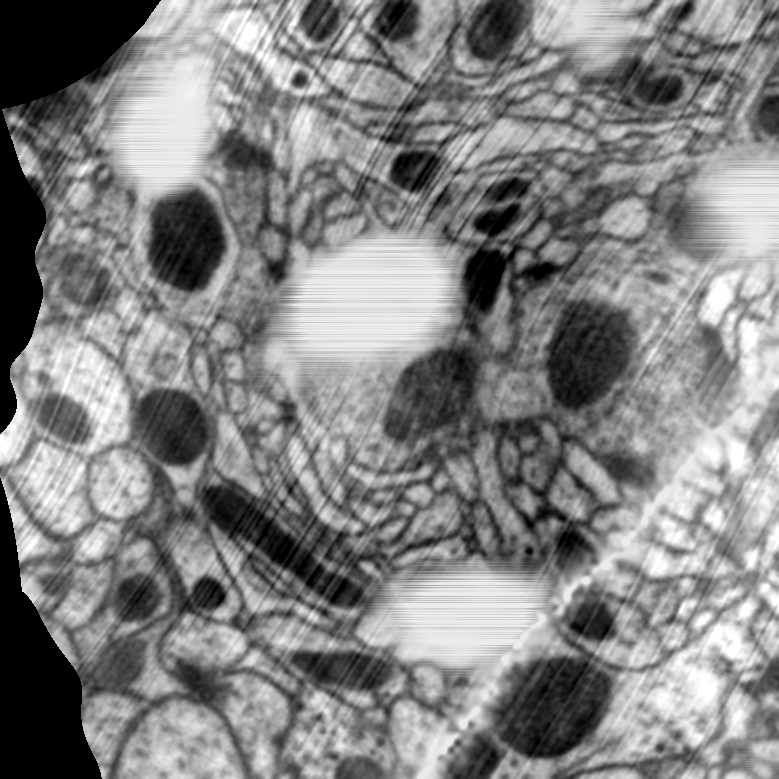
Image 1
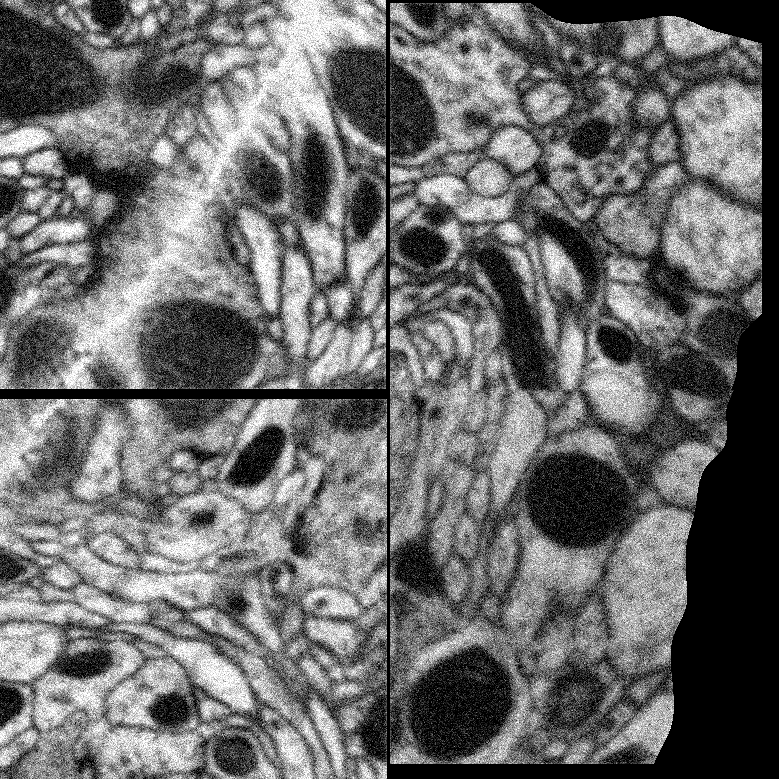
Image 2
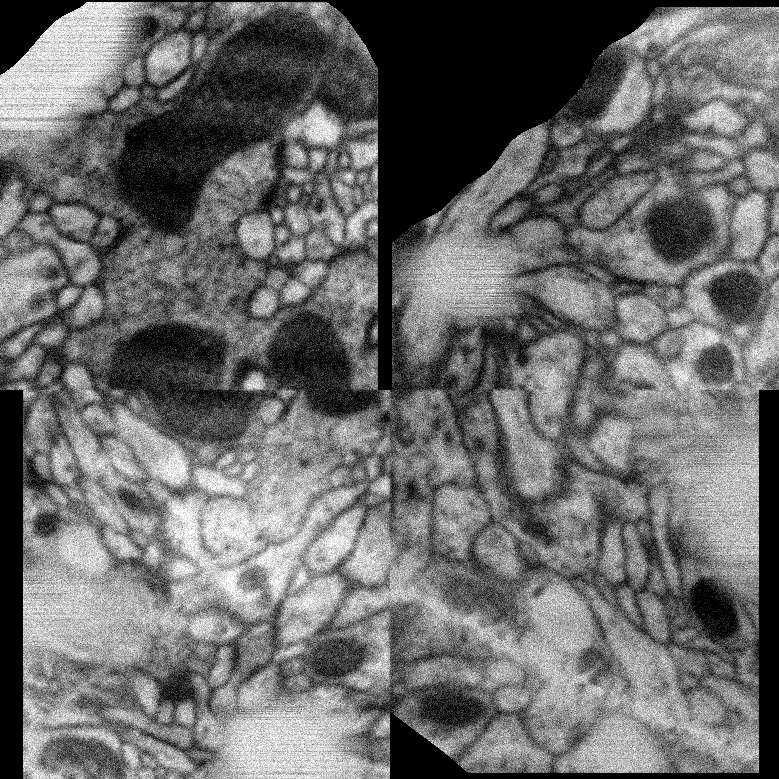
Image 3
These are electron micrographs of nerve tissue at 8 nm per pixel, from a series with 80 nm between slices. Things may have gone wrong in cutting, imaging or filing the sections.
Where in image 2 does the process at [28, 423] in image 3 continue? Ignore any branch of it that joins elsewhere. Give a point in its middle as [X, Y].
[374, 285]

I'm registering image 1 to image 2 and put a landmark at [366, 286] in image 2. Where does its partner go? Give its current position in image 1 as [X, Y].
[489, 517]

